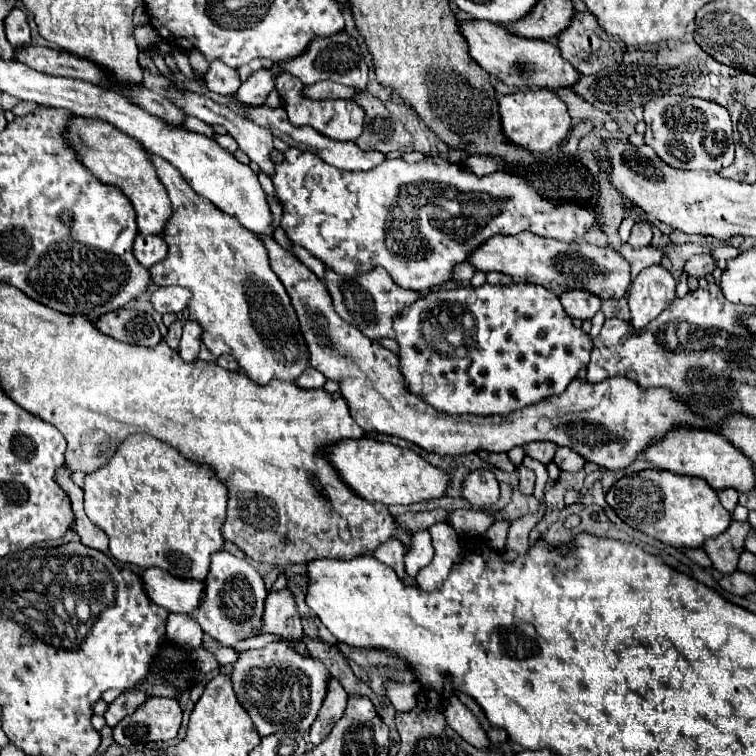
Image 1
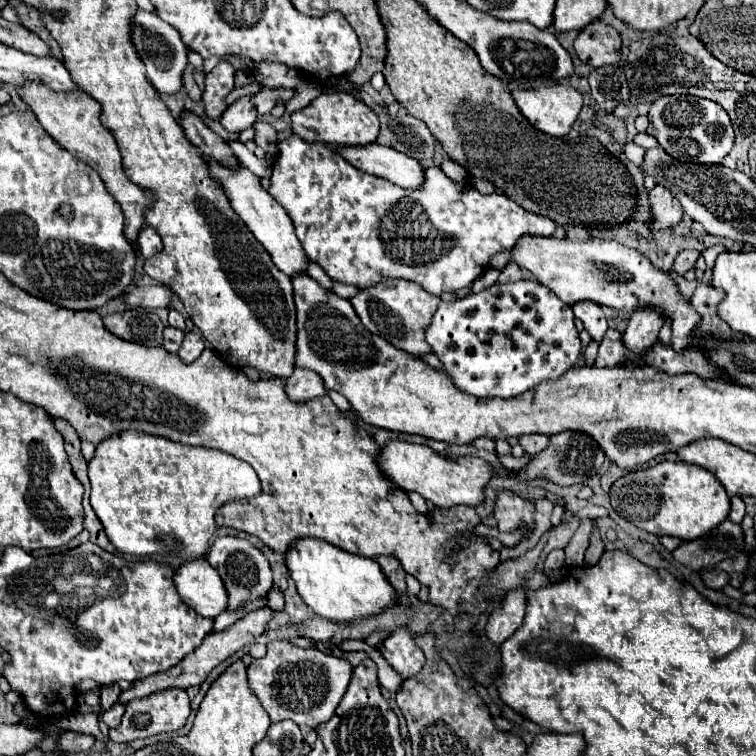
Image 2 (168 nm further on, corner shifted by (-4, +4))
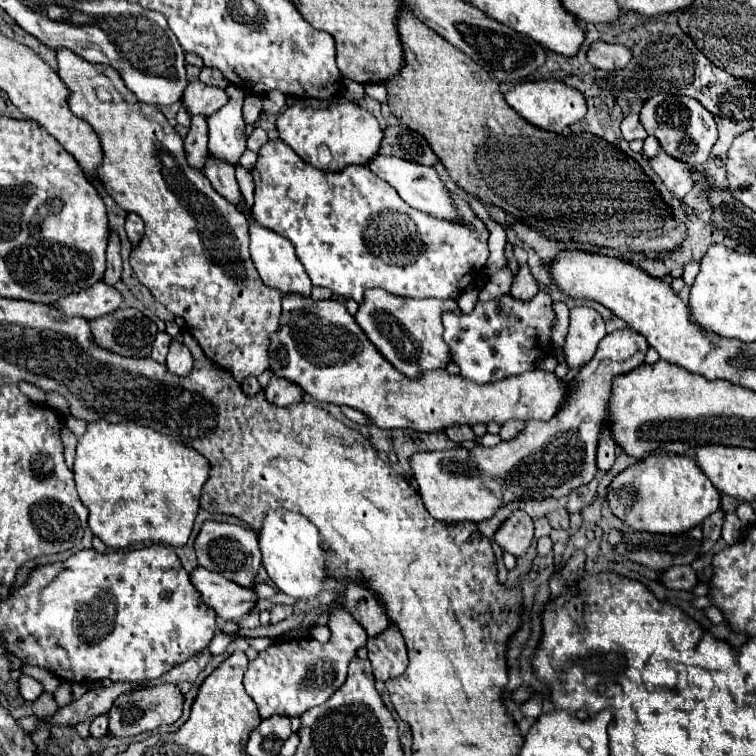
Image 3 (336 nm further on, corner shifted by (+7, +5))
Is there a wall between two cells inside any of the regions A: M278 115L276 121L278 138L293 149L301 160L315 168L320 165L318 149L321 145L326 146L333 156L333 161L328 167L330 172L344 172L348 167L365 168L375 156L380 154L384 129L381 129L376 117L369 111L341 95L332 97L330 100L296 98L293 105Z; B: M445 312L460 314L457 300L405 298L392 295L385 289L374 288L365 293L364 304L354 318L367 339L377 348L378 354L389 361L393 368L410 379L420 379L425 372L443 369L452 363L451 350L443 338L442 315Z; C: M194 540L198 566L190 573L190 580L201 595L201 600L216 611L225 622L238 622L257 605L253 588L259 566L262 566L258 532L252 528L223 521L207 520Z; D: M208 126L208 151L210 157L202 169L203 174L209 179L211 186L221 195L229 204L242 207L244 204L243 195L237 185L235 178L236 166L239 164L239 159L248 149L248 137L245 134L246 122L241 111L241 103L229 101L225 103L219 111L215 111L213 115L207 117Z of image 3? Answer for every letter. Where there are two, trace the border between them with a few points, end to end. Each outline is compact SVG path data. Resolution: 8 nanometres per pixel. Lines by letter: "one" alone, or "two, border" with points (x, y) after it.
A: one
B: one
C: two, border (198, 566), (200, 565), (208, 570), (219, 572), (245, 587), (252, 586)
D: two, border (210, 157), (212, 156), (215, 159), (235, 166)

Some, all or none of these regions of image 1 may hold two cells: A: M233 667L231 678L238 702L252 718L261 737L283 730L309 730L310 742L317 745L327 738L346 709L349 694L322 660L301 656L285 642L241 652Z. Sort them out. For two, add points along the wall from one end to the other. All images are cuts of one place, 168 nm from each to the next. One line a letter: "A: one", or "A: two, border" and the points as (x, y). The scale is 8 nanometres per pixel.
A: two, border (332, 678), (329, 680), (323, 702), (309, 729)

